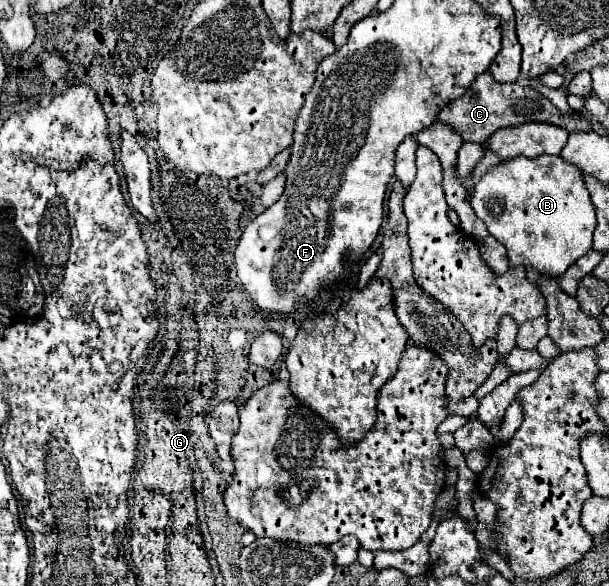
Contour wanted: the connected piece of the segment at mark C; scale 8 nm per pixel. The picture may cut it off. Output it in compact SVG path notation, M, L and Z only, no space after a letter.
M490 72L480 74L474 84L466 90L464 96L452 100L440 114L438 120L450 124L454 130L460 132L464 142L484 142L488 136L492 136L498 128L504 126L514 126L514 124L524 124L524 122L550 122L562 128L568 128L570 132L590 132L592 130L592 122L586 120L582 114L562 114L560 120L560 110L548 100L544 98L540 92L536 92L530 86L512 82L512 84L500 84L492 78Z

